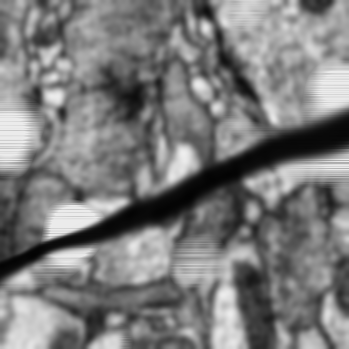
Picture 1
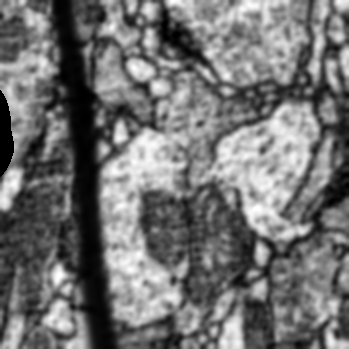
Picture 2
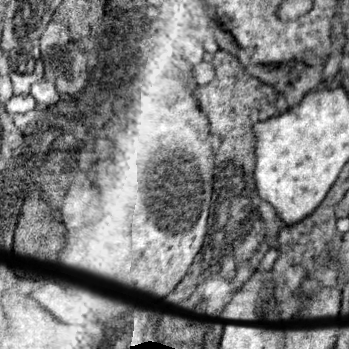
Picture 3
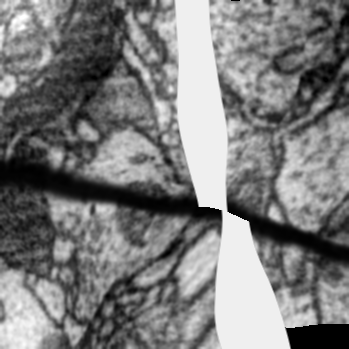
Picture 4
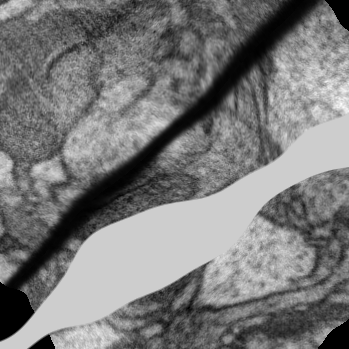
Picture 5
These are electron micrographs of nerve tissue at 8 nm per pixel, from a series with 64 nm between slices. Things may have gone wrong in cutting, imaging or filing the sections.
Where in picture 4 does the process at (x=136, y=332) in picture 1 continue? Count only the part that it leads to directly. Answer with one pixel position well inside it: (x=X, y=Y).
(x=106, y=329)

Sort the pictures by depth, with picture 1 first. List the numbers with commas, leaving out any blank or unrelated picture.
1, 2, 5, 3, 4

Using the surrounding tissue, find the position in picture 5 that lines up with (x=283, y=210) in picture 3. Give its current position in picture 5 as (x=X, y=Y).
(x=202, y=291)

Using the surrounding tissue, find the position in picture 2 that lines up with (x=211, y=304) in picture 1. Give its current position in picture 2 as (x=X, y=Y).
(x=220, y=335)

